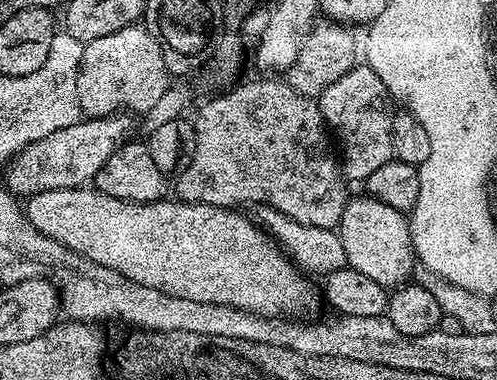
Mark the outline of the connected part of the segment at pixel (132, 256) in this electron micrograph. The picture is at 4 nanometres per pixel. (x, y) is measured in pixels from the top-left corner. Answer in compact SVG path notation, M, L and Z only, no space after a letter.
M95 186L63 188L62 190L42 190L27 197L22 209L24 215L28 217L29 222L33 224L34 228L40 231L42 235L48 237L53 245L69 248L71 252L77 252L77 254L84 256L90 262L98 262L102 266L110 266L110 270L118 270L118 274L122 274L125 281L131 282L133 280L134 283L141 284L144 288L153 288L156 291L153 293L163 294L168 298L173 296L178 298L194 298L194 302L210 302L218 306L230 306L238 310L246 310L259 316L279 316L281 318L307 317L307 312L314 311L319 304L322 304L322 296L318 291L317 285L315 288L311 284L313 281L292 263L288 253L280 247L269 233L267 236L254 221L247 220L240 213L243 211L240 210L219 208L209 204L185 204L184 201L175 198L155 200L149 204L135 204L129 200L110 198L110 194L100 192Z

